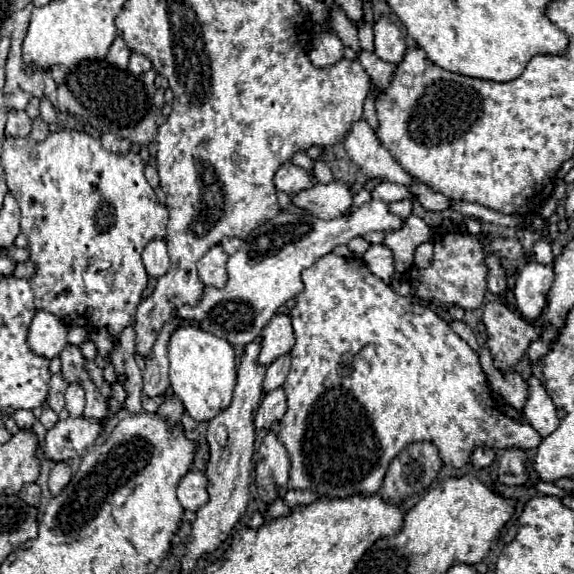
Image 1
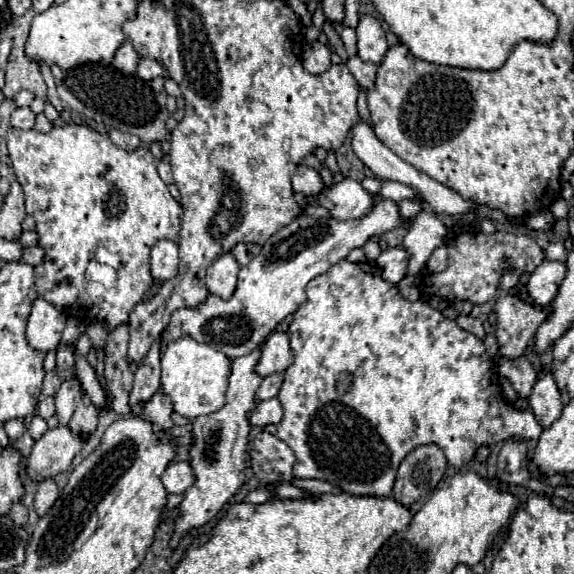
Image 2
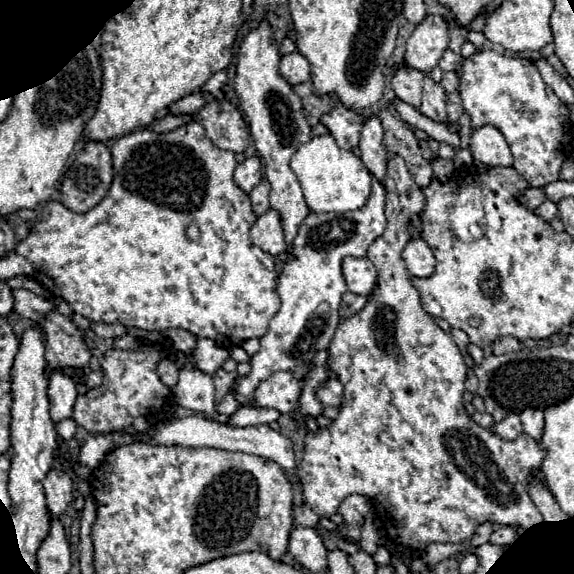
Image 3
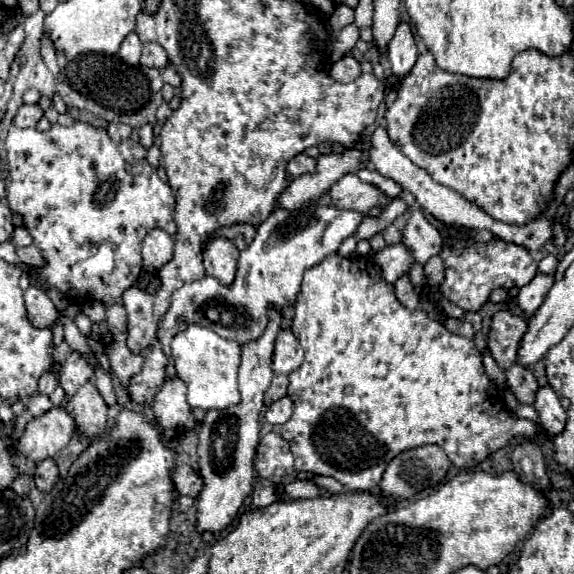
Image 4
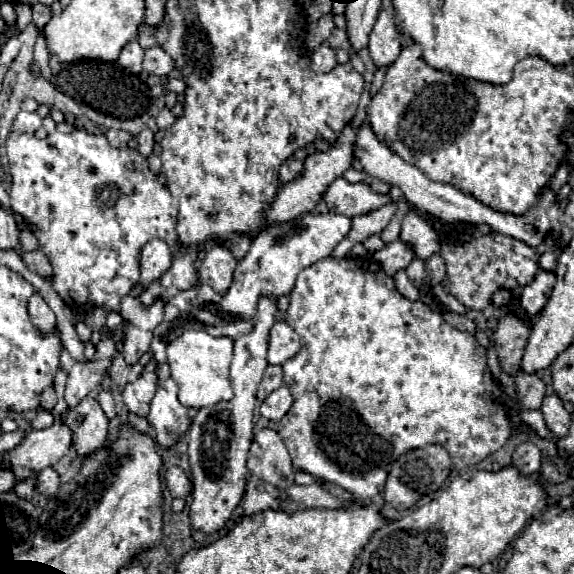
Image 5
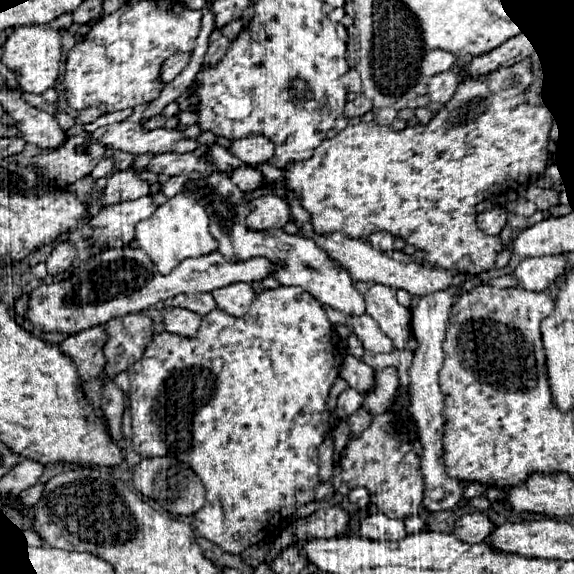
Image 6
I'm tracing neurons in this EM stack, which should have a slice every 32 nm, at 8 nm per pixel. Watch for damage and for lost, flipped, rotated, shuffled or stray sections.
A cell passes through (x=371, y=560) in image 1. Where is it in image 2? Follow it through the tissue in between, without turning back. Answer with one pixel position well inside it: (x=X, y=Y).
(x=462, y=522)

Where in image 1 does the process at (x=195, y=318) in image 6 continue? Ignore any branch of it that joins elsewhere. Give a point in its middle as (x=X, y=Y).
(x=273, y=408)

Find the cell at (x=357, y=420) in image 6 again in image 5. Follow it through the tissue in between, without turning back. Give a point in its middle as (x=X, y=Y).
(x=436, y=267)

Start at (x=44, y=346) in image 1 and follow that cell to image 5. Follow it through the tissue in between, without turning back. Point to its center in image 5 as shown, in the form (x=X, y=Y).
(x=40, y=313)

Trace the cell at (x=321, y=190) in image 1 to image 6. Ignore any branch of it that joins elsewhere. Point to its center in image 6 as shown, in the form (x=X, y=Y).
(x=380, y=304)

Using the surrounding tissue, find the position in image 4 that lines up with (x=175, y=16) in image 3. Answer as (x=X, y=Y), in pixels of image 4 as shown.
(x=270, y=573)

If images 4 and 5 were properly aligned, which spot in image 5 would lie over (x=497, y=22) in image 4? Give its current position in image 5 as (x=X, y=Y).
(x=499, y=26)

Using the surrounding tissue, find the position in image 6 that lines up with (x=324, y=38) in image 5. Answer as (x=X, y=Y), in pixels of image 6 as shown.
(x=514, y=213)

